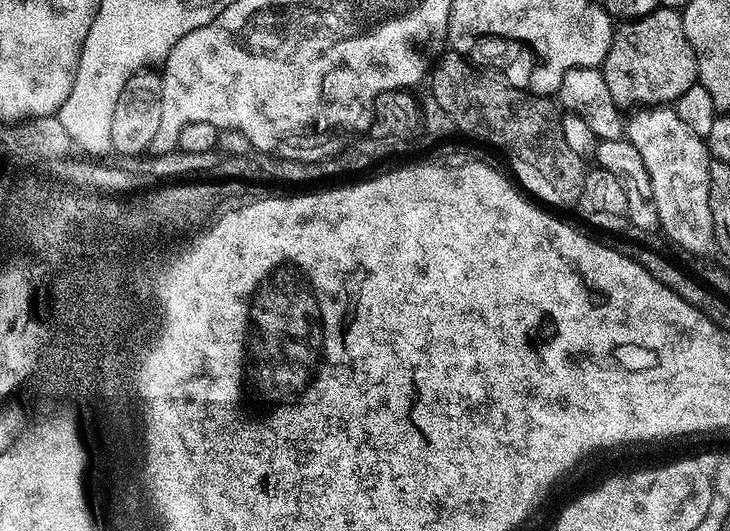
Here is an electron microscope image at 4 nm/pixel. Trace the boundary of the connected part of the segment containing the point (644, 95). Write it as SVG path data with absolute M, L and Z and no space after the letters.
M658 6L650 14L621 25L613 31L612 45L602 65L606 86L610 86L616 104L675 102L698 83L696 55L686 38L684 17L677 9Z

